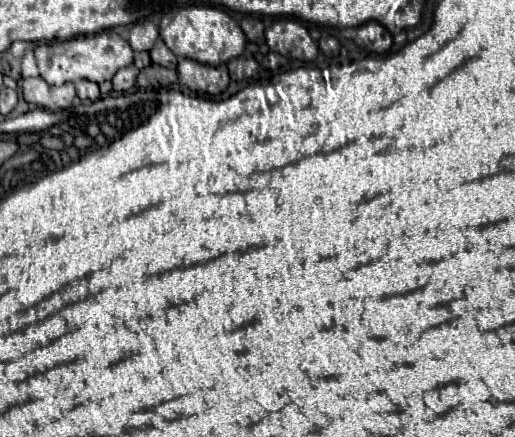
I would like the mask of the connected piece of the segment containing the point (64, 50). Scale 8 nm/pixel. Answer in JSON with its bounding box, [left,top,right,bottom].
[34,31,132,85]

